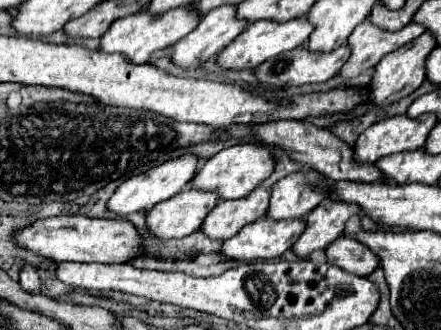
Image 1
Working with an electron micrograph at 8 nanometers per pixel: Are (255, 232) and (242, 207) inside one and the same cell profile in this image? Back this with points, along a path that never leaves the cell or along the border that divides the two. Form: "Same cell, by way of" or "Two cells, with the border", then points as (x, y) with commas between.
Two cells, with the border (225, 241), (235, 236), (235, 234), (238, 234), (245, 226), (247, 226), (247, 224), (255, 222), (255, 220), (258, 220), (259, 218), (266, 217)

